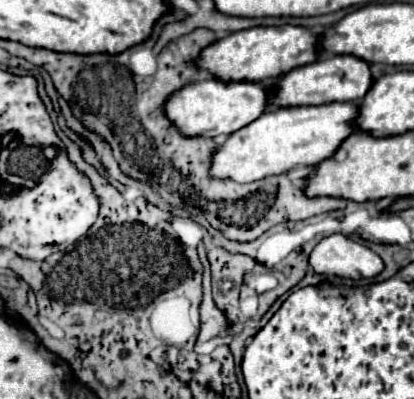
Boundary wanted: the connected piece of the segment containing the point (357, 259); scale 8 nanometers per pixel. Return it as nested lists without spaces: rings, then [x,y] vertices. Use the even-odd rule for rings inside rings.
[[[332,234],[332,236],[326,236],[322,238],[314,250],[310,252],[310,266],[316,274],[332,274],[332,276],[344,276],[344,278],[352,278],[352,280],[358,280],[360,276],[362,278],[374,278],[376,274],[380,274],[384,270],[384,264],[382,264],[382,258],[378,254],[374,254],[368,246],[364,244],[358,244],[354,240],[350,240],[348,236],[344,234]]]

